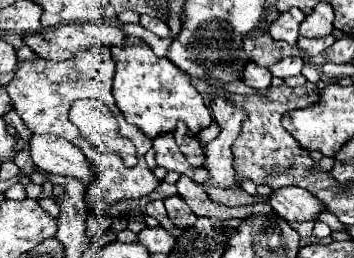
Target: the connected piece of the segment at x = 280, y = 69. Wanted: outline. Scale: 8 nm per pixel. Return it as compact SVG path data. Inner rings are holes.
M286 56L278 64L274 64L270 68L270 72L278 78L288 78L288 76L298 76L302 66L304 66L304 62L298 56Z

